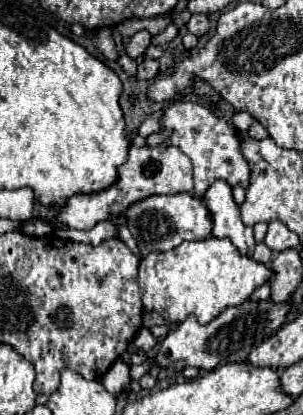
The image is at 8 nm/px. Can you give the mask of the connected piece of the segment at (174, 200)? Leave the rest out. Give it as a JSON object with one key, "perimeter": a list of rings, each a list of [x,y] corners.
{"perimeter":[[[175,193],[175,195],[153,195],[125,211],[127,227],[137,239],[141,253],[147,255],[149,251],[171,251],[183,241],[199,241],[211,237],[211,213],[203,199],[189,195],[189,193]]]}

